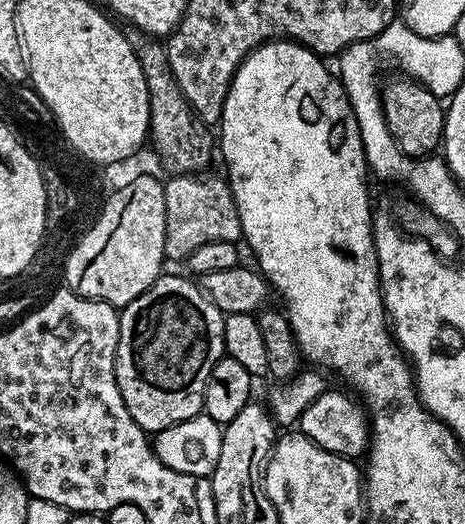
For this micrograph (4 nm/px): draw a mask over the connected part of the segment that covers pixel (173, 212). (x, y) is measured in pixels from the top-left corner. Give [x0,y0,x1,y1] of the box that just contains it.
[164,173,241,260]

